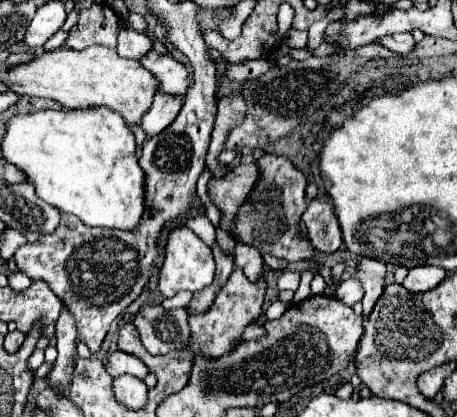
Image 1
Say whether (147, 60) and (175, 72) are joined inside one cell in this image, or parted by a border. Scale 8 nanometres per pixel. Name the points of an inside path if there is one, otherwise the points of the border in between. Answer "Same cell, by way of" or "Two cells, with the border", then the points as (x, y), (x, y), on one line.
Same cell, by way of (175, 70)

